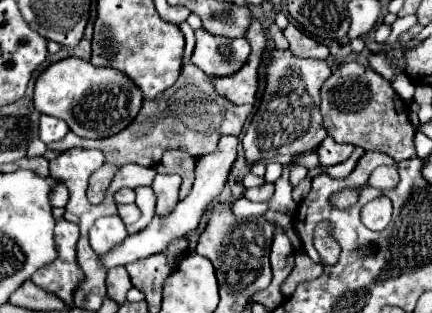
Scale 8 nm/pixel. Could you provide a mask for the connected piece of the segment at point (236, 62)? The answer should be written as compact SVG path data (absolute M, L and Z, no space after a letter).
M196 31L196 49L192 63L208 75L232 75L240 69L250 53L246 39L212 37L208 31Z

